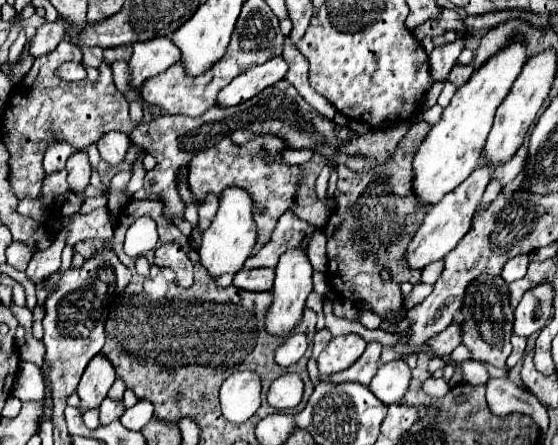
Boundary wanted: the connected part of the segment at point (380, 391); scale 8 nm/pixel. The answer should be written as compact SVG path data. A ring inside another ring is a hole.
M392 360L378 368L378 374L370 382L370 390L384 404L396 404L404 398L410 386L410 366L404 360Z

